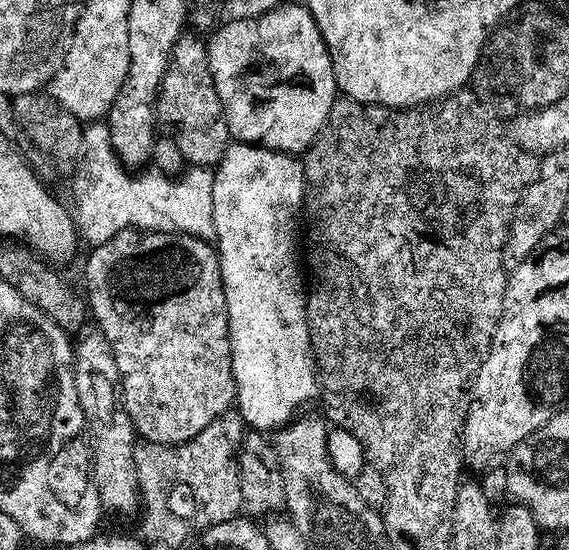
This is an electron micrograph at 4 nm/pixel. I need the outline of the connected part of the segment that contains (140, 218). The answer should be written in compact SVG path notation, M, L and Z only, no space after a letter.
M102 121L91 122L83 130L82 154L77 160L77 167L78 172L74 175L74 203L78 206L76 219L80 224L81 238L85 242L87 239L91 248L116 237L116 233L131 229L178 231L181 235L194 235L197 239L214 239L214 171L211 168L191 166L177 178L157 169L131 173L118 159L109 140L107 124Z

